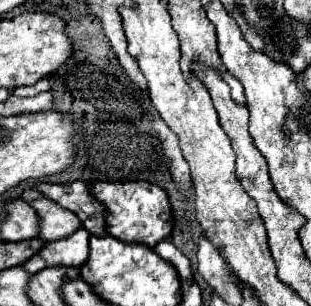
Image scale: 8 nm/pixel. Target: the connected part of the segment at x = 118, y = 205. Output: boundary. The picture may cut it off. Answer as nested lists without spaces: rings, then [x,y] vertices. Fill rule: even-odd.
[[[94,182],[88,186],[92,196],[106,208],[106,232],[122,242],[138,242],[154,248],[172,232],[172,210],[162,188],[150,182]]]

